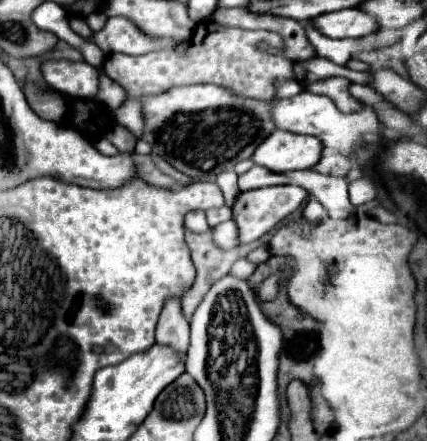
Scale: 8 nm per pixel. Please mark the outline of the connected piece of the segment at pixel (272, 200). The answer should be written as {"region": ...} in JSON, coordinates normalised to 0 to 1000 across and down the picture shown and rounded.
{"region":[[[658,420],[658,424],[621,424],[621,429],[593,429],[578,438],[564,438],[546,465],[546,501],[560,510],[560,537],[564,551],[588,551],[635,524],[653,501],[691,483],[710,456],[719,451],[719,433],[696,420]]]}

